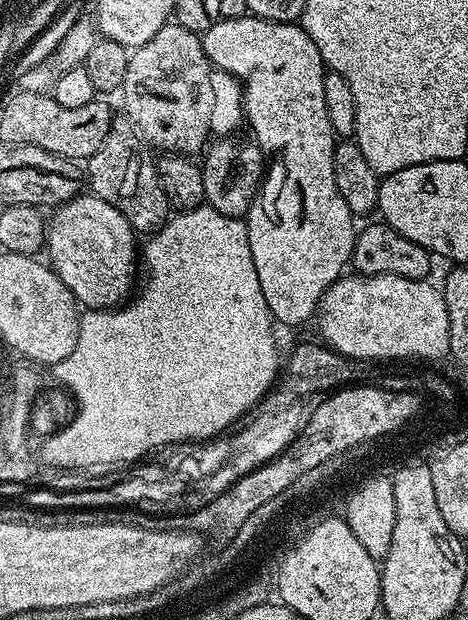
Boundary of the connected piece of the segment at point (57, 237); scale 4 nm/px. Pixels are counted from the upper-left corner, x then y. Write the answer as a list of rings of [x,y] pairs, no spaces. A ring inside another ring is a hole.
[[[92,195],[73,197],[54,213],[57,214],[54,215],[53,221],[51,217],[47,225],[47,261],[53,272],[59,275],[59,279],[63,279],[63,283],[72,291],[78,302],[90,310],[104,311],[128,302],[134,292],[133,264],[139,261],[139,241],[137,245],[138,238],[127,219],[123,219],[123,215],[115,211],[111,203]]]

